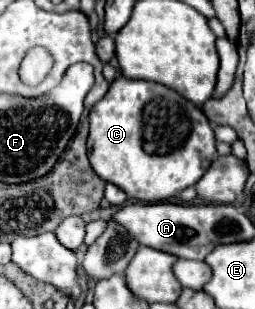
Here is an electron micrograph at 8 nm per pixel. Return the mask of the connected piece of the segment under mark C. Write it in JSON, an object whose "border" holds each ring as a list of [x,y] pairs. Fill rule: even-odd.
{"border":[[[118,74],[106,96],[90,110],[88,154],[102,180],[116,184],[130,198],[162,202],[202,178],[216,158],[216,138],[204,112],[176,90]]]}

